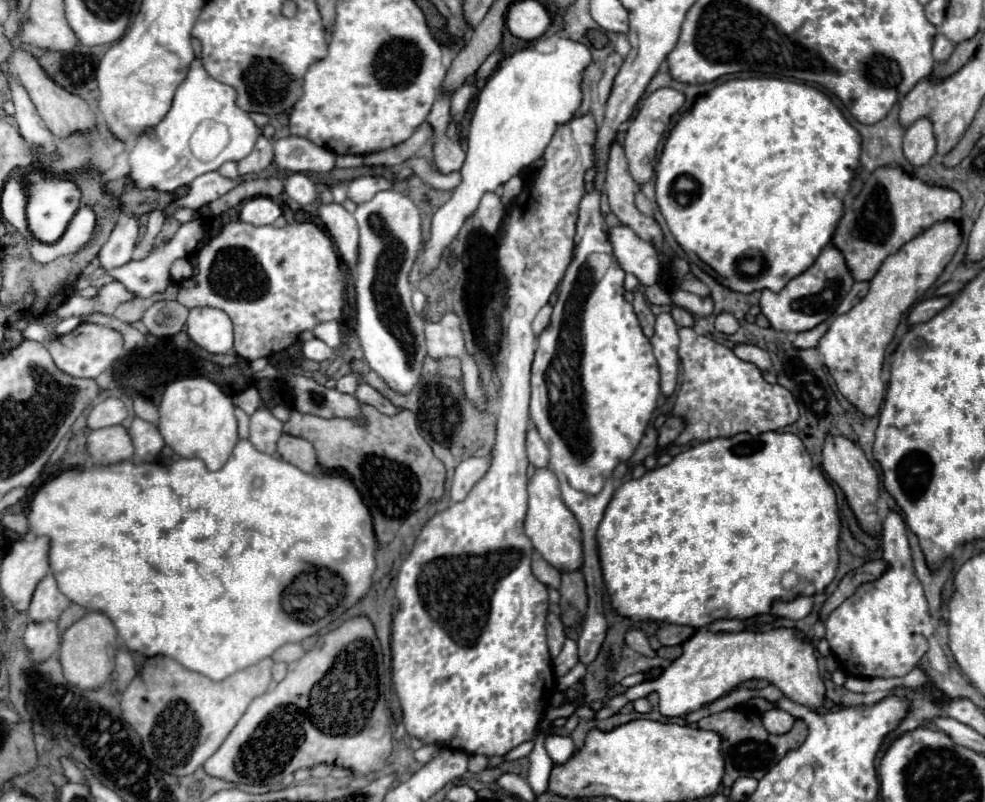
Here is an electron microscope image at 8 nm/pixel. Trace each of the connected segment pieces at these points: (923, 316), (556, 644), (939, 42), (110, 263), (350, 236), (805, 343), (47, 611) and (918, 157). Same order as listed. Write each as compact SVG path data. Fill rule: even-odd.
M927 298L927 300L913 306L913 310L907 316L907 324L927 322L929 318L933 318L933 314L941 312L947 304L949 304L949 298Z
M549 612L549 616L547 616L547 644L549 644L551 658L555 658L561 652L563 642L565 642L565 626L557 614Z
M937 34L937 36L935 36L933 50L931 50L933 60L943 62L943 60L947 60L947 58L953 54L953 50L955 50L955 44L953 44L953 42L949 42L943 34Z
M123 214L115 224L109 240L99 250L99 262L103 268L123 266L131 260L133 248L139 238L139 218L133 214Z
M319 202L317 214L321 222L325 224L329 236L333 236L333 242L343 258L343 262L353 268L357 264L357 246L359 246L359 230L353 214L349 214L341 204L323 204Z
M819 324L815 326L813 330L807 330L807 332L799 332L793 340L793 346L795 348L815 348L819 344L819 338L827 332L827 326L825 324Z
M49 574L39 582L39 586L37 586L35 594L33 594L33 600L31 600L27 616L29 616L31 622L49 622L49 620L57 622L59 616L63 614L63 610L69 604L71 602L65 598L65 594L61 594L57 590L57 582Z
M919 118L907 128L905 140L903 140L903 152L913 166L927 164L935 154L935 146L937 142L935 142L933 124L929 118Z

